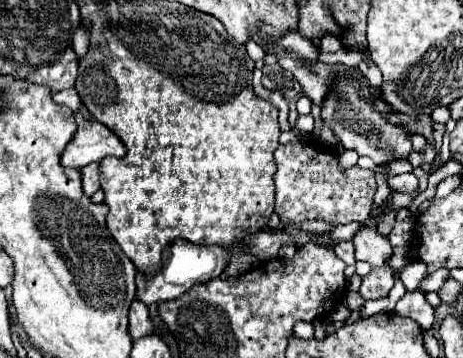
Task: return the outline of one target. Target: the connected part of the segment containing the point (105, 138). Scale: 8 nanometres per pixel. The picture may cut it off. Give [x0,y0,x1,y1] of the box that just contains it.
[61,112,125,170]

